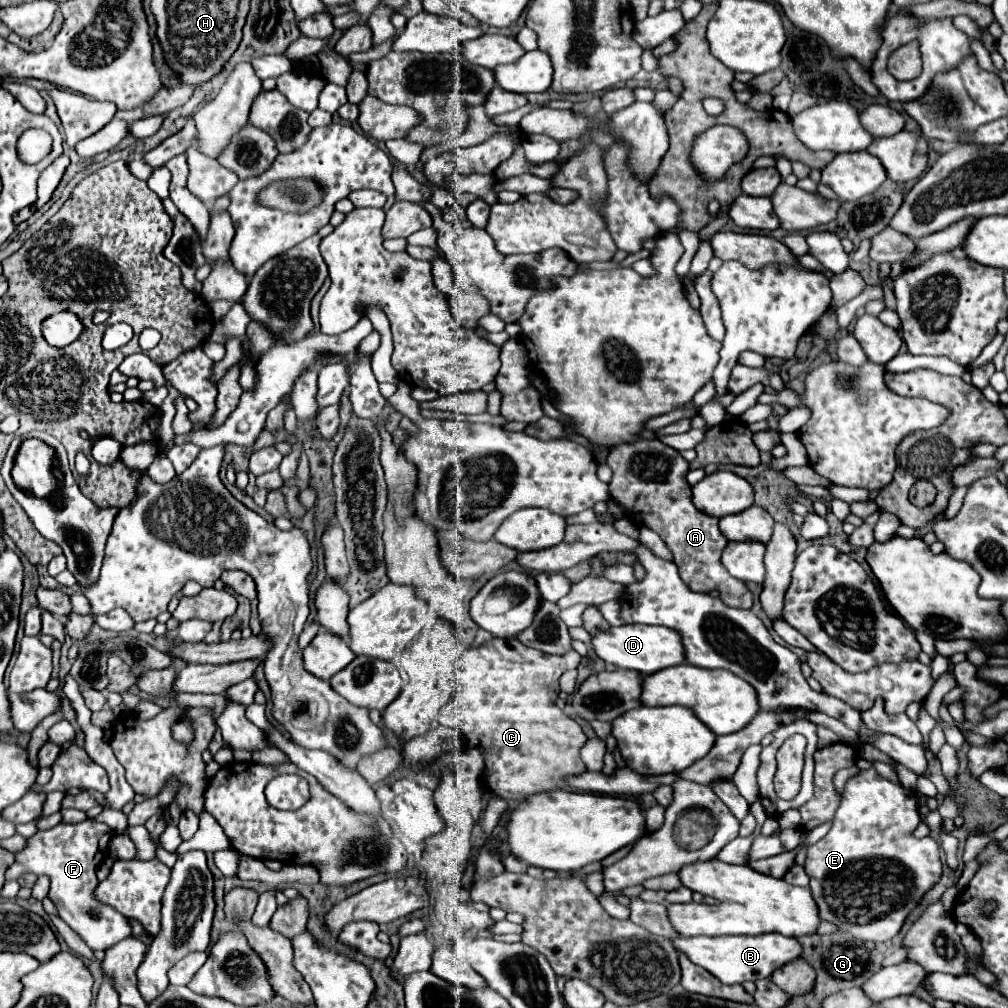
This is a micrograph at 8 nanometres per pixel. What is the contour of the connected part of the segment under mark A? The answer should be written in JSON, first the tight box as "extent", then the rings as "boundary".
{"extent":[608,440,752,608],"boundary":[[[638,440],[624,444],[608,454],[608,466],[612,468],[610,494],[616,502],[626,506],[628,518],[638,526],[648,526],[658,532],[664,544],[674,556],[674,564],[680,570],[680,578],[694,592],[718,590],[720,600],[734,608],[752,608],[752,592],[746,584],[728,574],[720,556],[728,540],[718,530],[718,520],[696,510],[692,504],[692,490],[686,482],[688,462],[678,450],[656,440]]]}

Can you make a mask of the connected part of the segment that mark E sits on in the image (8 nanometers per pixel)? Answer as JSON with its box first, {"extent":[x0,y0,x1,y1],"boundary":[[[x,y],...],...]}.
{"extent":[804,768,942,942],"boundary":[[[874,768],[860,770],[856,776],[848,778],[830,832],[806,850],[804,870],[810,876],[810,890],[818,906],[820,920],[836,924],[838,930],[848,932],[862,942],[886,942],[900,932],[910,910],[942,874],[938,842],[930,836],[920,840],[912,836],[914,828],[920,824],[918,808],[920,804],[914,790],[890,782]]]}

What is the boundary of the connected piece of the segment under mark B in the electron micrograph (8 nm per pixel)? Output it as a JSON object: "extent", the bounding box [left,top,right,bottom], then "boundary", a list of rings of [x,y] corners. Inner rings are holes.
{"extent":[674,934,802,984],"boundary":[[[760,934],[760,936],[696,936],[696,938],[674,938],[674,948],[688,956],[688,960],[696,966],[702,966],[710,974],[714,974],[722,984],[742,984],[746,980],[762,980],[770,978],[774,970],[784,966],[796,956],[802,956],[800,944],[796,938],[788,938],[782,934]]]}

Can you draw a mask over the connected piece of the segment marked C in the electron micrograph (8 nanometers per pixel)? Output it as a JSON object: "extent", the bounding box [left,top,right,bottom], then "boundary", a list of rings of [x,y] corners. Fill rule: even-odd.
{"extent":[442,638,586,800],"boundary":[[[492,638],[478,648],[464,650],[456,660],[456,690],[452,700],[442,710],[442,724],[450,728],[460,728],[466,724],[476,724],[482,728],[480,746],[484,750],[484,784],[490,792],[506,800],[524,800],[536,792],[560,788],[560,774],[580,774],[586,770],[580,762],[580,746],[584,746],[586,736],[582,728],[568,718],[558,706],[556,698],[560,694],[560,676],[566,670],[576,668],[580,662],[578,652],[568,652],[564,656],[548,656],[524,646],[518,638]]]}

